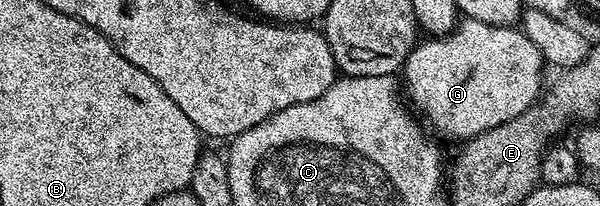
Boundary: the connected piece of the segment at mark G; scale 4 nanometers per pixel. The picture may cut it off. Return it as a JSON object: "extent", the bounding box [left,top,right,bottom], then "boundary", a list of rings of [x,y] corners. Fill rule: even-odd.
{"extent":[401,18,545,142],"boundary":[[[463,18],[447,35],[424,41],[424,44],[423,41],[416,43],[411,49],[407,63],[401,69],[401,80],[403,76],[406,99],[427,115],[428,122],[441,135],[456,136],[459,142],[466,142],[493,126],[501,126],[501,122],[509,122],[509,118],[517,118],[540,99],[545,61],[537,46],[533,46],[518,27],[493,26]]]}

